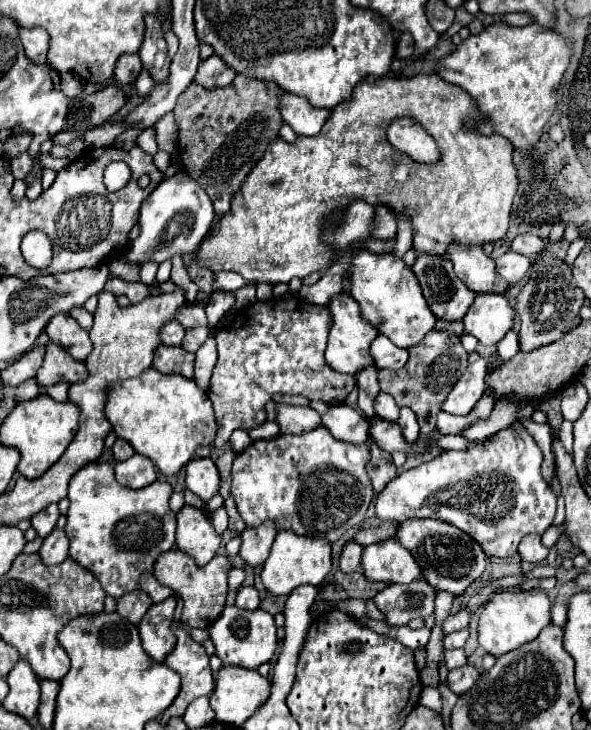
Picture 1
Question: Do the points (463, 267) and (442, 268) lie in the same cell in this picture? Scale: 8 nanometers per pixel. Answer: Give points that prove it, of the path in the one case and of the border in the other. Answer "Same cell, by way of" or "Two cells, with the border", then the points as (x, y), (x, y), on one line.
Two cells, with the border (446, 257), (452, 262), (454, 273), (460, 278), (460, 281), (463, 281), (464, 285), (468, 286), (468, 289), (474, 290), (474, 293), (477, 294)

